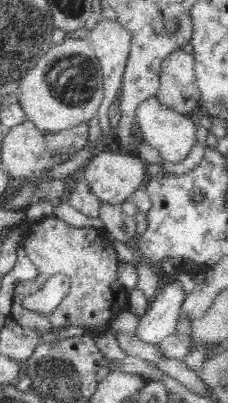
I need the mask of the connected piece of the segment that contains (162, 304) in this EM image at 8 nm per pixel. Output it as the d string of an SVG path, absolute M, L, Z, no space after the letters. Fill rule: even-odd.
M169 282L159 289L148 312L138 318L133 331L134 338L152 345L159 344L162 339L170 340L178 325L185 295L182 286L177 282Z

